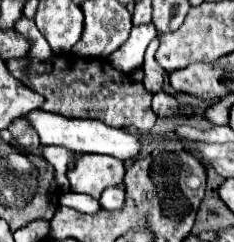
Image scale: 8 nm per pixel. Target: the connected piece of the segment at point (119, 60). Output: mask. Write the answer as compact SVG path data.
M147 23L145 27L147 31L139 31L139 27L135 25L131 29L129 41L109 57L111 65L115 65L121 73L129 73L133 67L139 67L143 63L143 55L145 55L149 41L157 37L157 29L153 23Z

